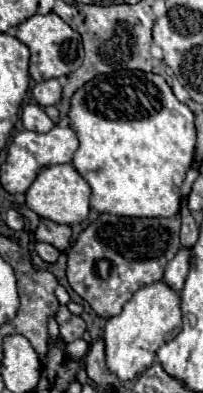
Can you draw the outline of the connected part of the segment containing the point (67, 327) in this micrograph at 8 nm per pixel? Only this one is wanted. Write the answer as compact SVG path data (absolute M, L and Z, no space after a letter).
M61 305L57 311L57 323L59 323L61 337L65 343L79 339L85 331L85 321L79 315L73 315L65 305Z

